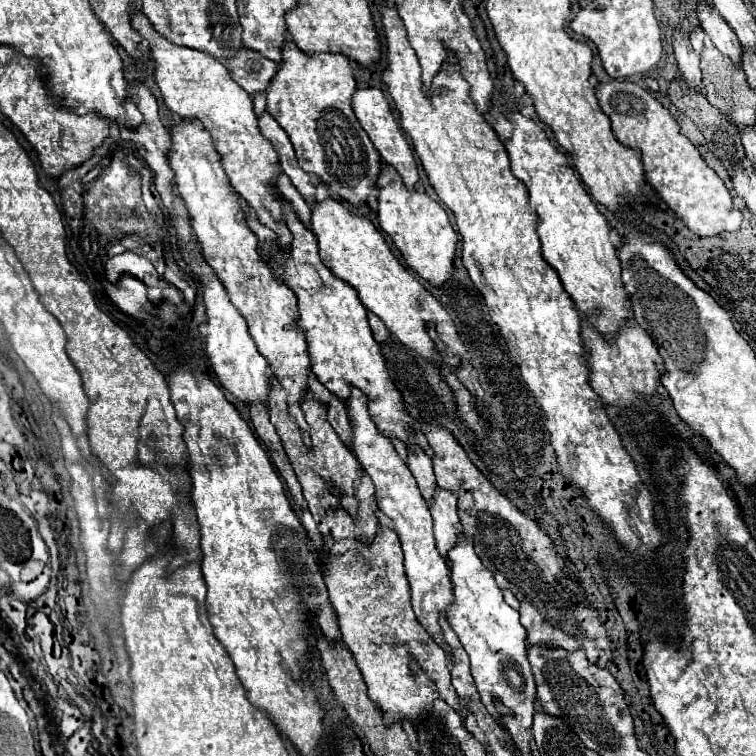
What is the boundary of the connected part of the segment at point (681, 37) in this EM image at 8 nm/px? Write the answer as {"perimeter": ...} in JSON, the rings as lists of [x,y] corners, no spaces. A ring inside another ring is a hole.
{"perimeter":[[[677,30],[673,34],[673,50],[677,58],[677,66],[681,70],[681,78],[693,88],[703,92],[703,82],[701,82],[701,68],[699,68],[699,58],[693,52],[693,46],[689,42],[689,34],[683,30]]]}

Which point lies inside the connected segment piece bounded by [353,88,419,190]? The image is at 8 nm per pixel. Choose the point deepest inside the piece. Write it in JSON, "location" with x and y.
{"location":[372,110]}

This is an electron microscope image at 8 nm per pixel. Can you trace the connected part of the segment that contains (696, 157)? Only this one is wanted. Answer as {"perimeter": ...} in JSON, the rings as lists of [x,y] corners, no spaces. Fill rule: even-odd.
{"perimeter":[[[627,80],[599,82],[595,92],[601,110],[611,120],[617,140],[641,152],[647,184],[691,232],[699,236],[717,236],[721,232],[733,232],[739,228],[741,212],[733,208],[731,194],[723,180],[705,164],[691,140],[679,132],[677,122],[659,100],[655,100],[645,88]]]}

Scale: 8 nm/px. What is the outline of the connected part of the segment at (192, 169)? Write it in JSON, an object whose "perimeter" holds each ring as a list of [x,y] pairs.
{"perimeter":[[[195,118],[181,120],[179,124],[173,124],[169,128],[169,134],[173,140],[169,162],[175,172],[175,184],[189,208],[191,226],[195,230],[195,236],[199,238],[203,256],[207,264],[215,270],[219,280],[225,284],[231,302],[245,316],[259,354],[265,356],[273,374],[279,378],[281,386],[287,392],[289,414],[295,418],[303,436],[309,438],[309,426],[299,408],[301,390],[307,388],[309,354],[303,330],[295,326],[299,318],[297,298],[283,282],[273,276],[271,268],[261,260],[259,240],[245,224],[245,216],[239,208],[239,196],[231,188],[227,174],[223,172],[219,154],[213,148],[213,140],[203,124]]]}

